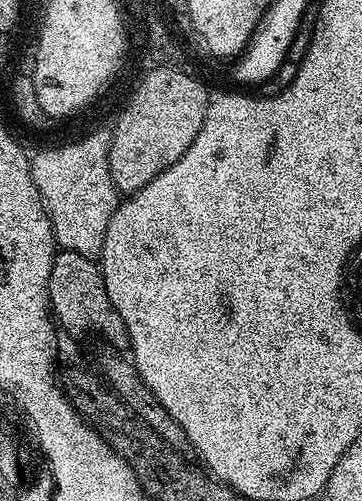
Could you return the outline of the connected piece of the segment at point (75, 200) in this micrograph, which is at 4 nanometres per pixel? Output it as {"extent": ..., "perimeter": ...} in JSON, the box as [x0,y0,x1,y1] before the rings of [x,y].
{"extent":[30,129,119,259],"perimeter":[[[97,129],[74,143],[61,143],[58,147],[45,147],[36,156],[30,158],[31,177],[45,202],[45,212],[53,226],[53,237],[56,246],[63,251],[83,253],[83,257],[97,259],[103,249],[103,241],[107,241],[107,225],[111,225],[111,217],[119,202],[119,192],[113,184],[109,168],[109,137],[110,132]]]}

